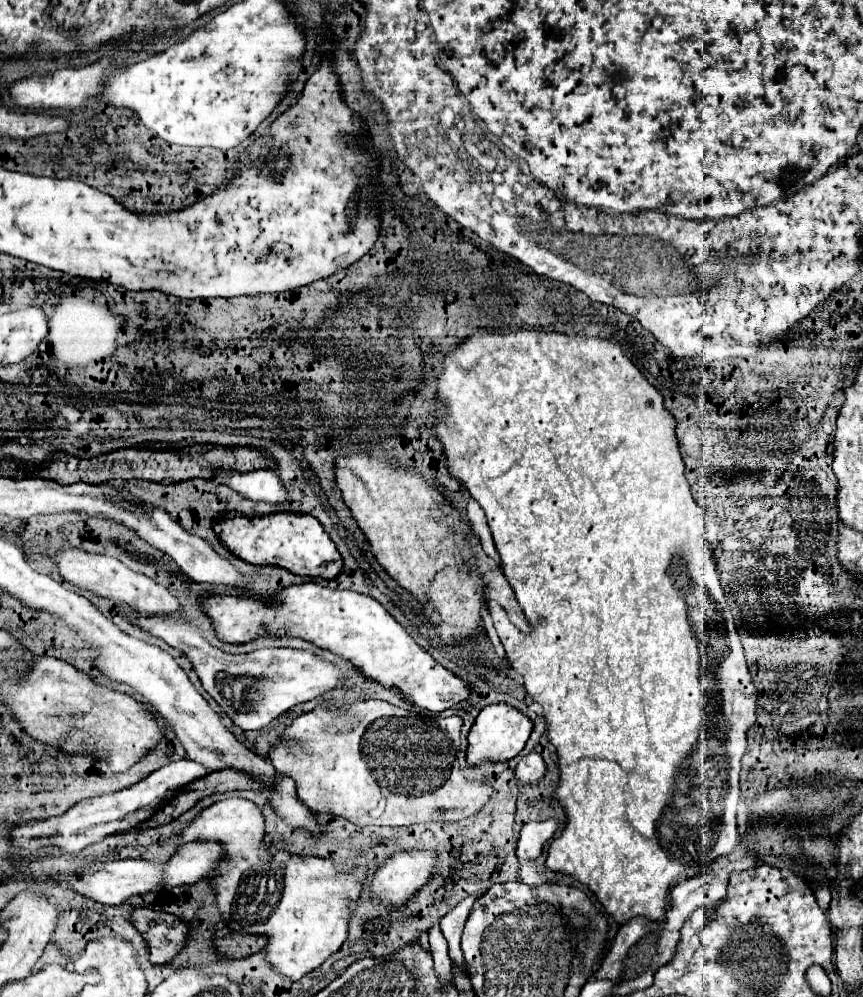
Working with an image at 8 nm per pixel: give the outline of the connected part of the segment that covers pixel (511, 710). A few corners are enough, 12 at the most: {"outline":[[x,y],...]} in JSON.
{"outline":[[508,703],[478,713],[468,763],[506,761],[524,749],[534,725]]}

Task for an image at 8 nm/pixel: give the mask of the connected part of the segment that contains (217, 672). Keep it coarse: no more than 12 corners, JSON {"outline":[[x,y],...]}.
{"outline":[[138,625],[184,651],[244,731],[344,683],[312,651],[232,655],[196,625]]}

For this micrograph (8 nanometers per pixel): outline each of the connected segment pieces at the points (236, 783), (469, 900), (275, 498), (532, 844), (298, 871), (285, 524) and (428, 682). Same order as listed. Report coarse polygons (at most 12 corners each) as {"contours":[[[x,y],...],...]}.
{"contours":[[[238,769],[206,775],[180,791],[150,821],[158,827],[180,817],[202,797],[250,789],[256,779]],[[480,893],[468,895],[442,919],[440,929],[448,941],[450,959],[462,969],[460,937],[472,905]],[[272,469],[216,473],[252,501],[278,505],[288,499],[280,475]],[[558,819],[526,823],[518,859],[540,857],[558,829]],[[216,801],[182,835],[226,845],[232,931],[268,935],[298,981],[342,947],[368,867],[260,845],[264,815]],[[230,515],[228,549],[254,565],[336,579],[344,569],[312,515]],[[318,583],[204,595],[228,643],[302,637],[432,713],[470,697],[384,605]]]}

